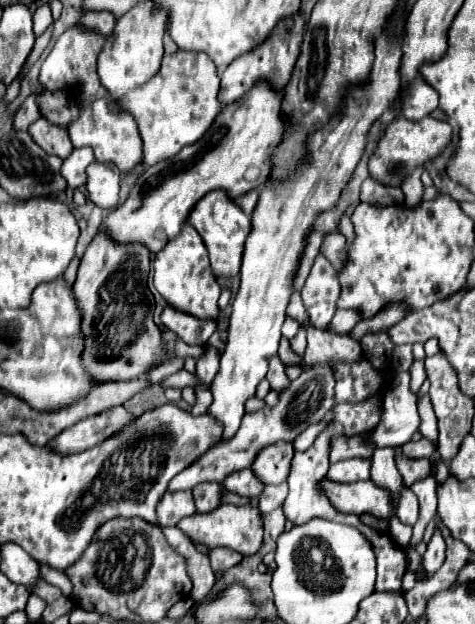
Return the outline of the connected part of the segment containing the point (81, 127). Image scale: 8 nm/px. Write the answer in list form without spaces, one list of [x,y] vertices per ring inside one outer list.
[[[95,100],[89,106],[81,106],[81,116],[67,126],[71,142],[75,148],[91,146],[97,162],[113,162],[123,174],[131,172],[135,166],[143,164],[143,142],[139,138],[139,130],[135,120],[129,114],[111,114],[107,102]]]

